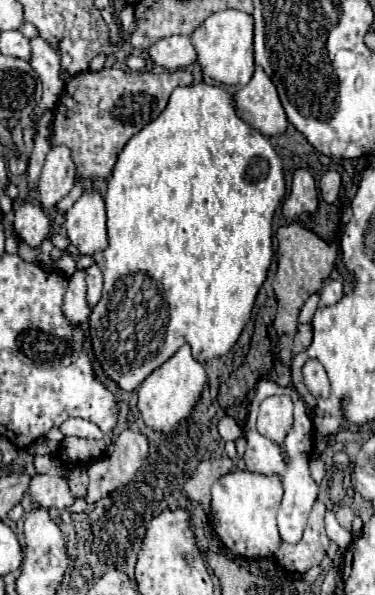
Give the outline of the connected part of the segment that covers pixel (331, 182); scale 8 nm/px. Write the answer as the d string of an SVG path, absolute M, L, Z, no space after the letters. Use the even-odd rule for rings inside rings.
M328 171L322 175L320 179L320 193L322 193L322 199L326 203L334 203L338 199L338 193L340 193L340 175L336 171Z

